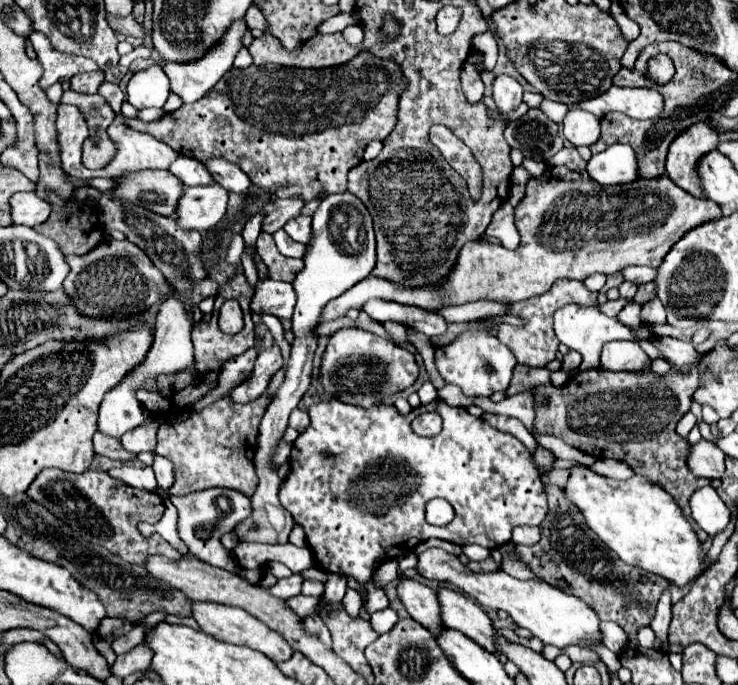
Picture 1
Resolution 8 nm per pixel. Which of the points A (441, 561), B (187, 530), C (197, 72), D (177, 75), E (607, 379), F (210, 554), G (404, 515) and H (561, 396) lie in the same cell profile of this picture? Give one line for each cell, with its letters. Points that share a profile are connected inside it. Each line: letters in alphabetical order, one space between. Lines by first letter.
A
B F
C D
E H
G

